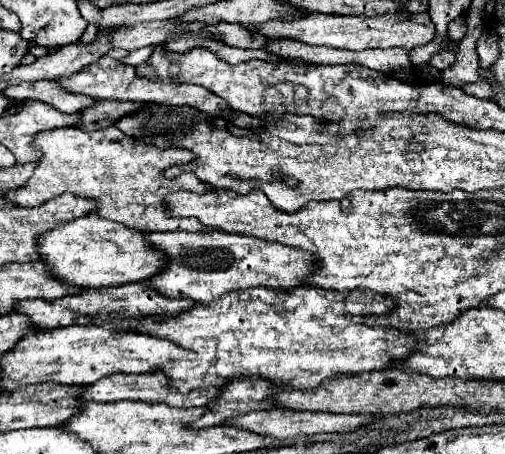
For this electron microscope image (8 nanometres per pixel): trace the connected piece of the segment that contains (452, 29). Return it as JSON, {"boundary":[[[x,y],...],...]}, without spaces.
{"boundary":[[[463,16],[450,22],[447,26],[447,36],[452,42],[460,42],[466,34],[467,26]]]}

